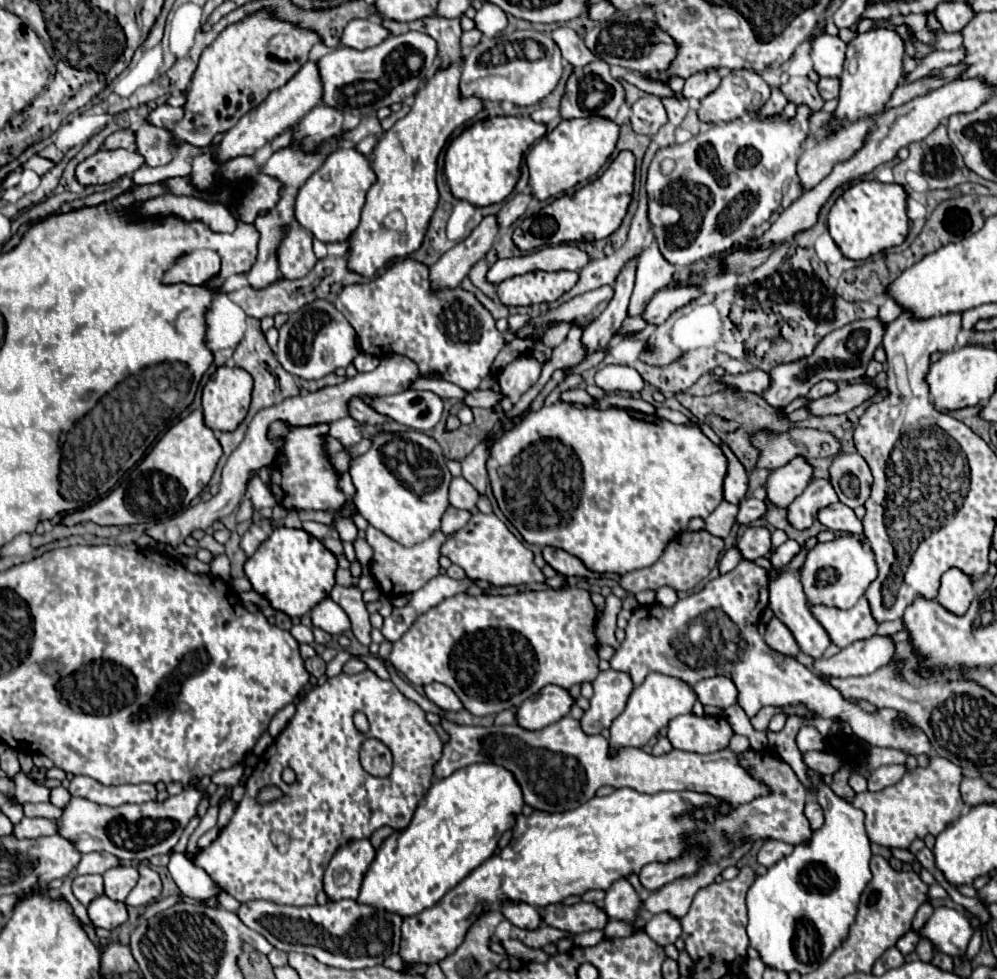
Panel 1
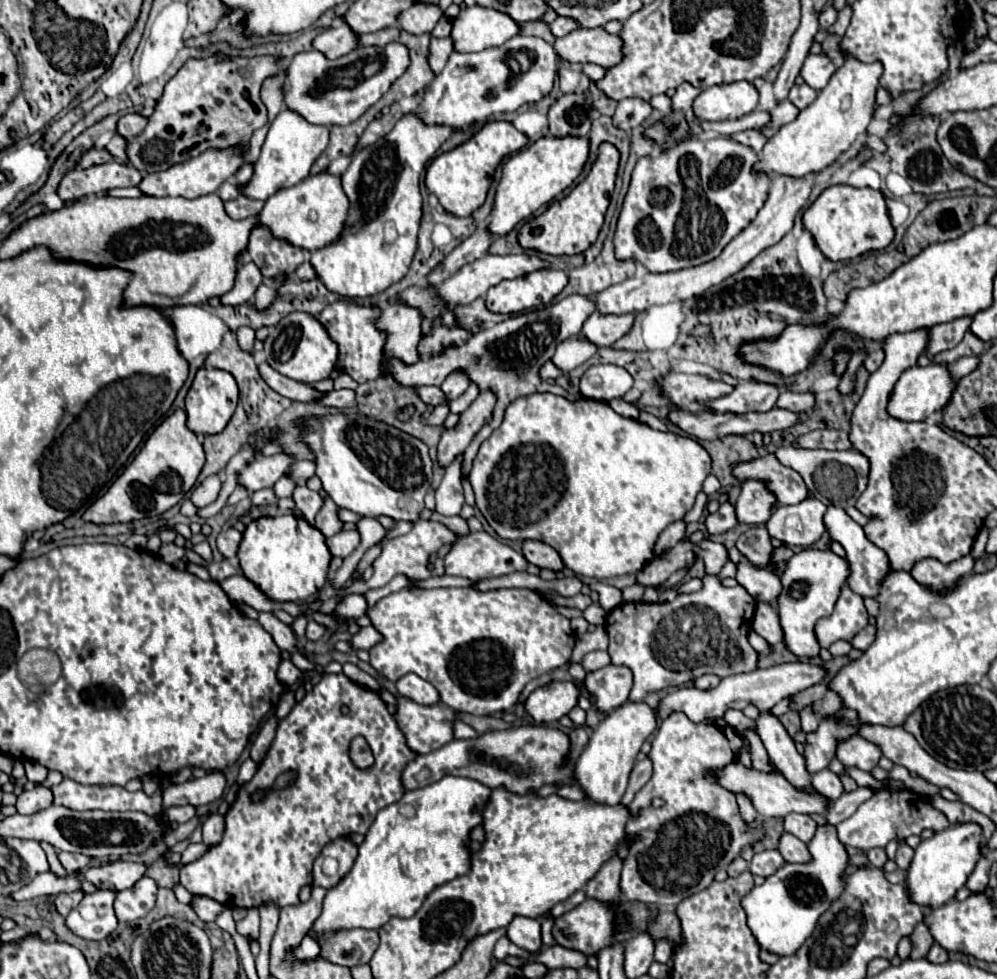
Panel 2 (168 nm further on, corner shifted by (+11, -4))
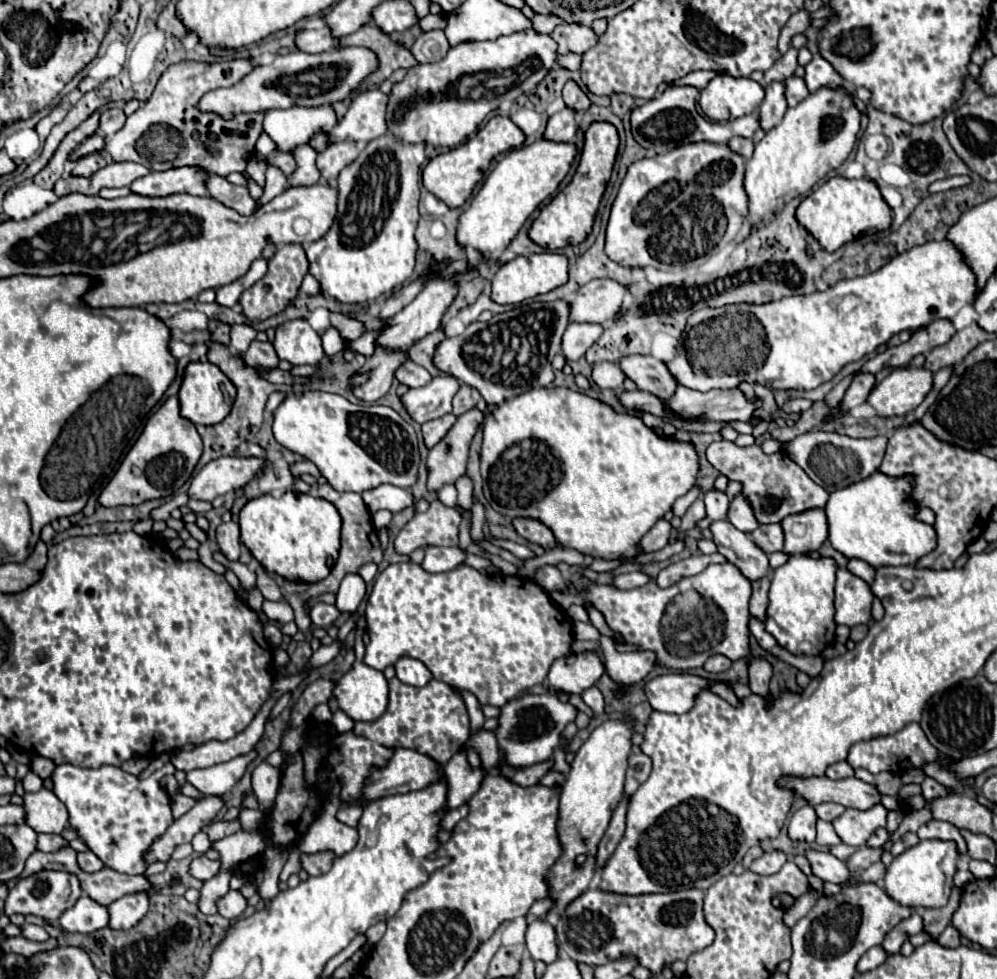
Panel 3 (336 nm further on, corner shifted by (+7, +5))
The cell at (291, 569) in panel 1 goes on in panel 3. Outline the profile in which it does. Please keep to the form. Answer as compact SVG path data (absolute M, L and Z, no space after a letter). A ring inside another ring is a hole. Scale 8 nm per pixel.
M285 491L281 497L261 495L245 503L239 513L241 525L241 541L249 547L251 555L273 575L281 575L285 579L303 579L303 581L321 581L329 575L331 565L329 559L337 559L339 553L339 535L341 535L341 515L333 503L321 497L313 497L309 493Z

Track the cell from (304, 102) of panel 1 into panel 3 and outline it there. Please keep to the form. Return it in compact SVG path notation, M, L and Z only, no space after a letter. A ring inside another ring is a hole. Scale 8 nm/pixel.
M169 169L161 173L149 173L137 181L131 183L131 193L143 195L143 197L167 197L175 193L189 193L197 197L205 197L205 181L207 173L201 173L201 169Z

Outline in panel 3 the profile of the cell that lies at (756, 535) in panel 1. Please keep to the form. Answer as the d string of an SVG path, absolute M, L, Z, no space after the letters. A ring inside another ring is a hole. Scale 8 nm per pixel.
M759 525L751 533L751 539L767 555L771 555L775 551L783 551L783 529L781 529L781 525Z

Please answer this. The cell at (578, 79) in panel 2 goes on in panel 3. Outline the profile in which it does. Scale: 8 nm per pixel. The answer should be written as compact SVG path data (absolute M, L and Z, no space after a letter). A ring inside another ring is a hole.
M567 81L567 85L563 87L563 101L569 109L573 109L575 113L581 113L581 111L587 111L591 101L587 99L587 95L581 91L581 87L573 81Z

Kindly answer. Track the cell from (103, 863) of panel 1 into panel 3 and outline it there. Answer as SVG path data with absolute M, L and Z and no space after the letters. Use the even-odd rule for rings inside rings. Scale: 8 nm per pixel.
M49 833L37 835L37 849L39 851L57 851L61 845L67 845L67 841L61 835L49 835Z

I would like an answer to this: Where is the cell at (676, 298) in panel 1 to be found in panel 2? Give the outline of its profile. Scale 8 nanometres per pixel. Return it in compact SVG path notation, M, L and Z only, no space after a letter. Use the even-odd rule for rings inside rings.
M593 312L583 330L581 336L585 336L587 340L591 340L597 346L613 346L613 342L617 342L619 338L623 338L635 322L635 314L601 314L601 312Z

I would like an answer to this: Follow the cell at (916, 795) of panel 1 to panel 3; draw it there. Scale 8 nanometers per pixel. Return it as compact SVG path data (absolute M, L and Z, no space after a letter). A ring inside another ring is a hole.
M875 805L869 811L845 809L845 813L833 821L833 827L843 843L861 847L877 827L885 827L885 819L887 809L883 809L883 805Z

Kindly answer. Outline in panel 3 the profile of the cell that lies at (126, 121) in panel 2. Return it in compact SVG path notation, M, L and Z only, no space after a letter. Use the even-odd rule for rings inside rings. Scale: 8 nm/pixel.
M107 109L99 117L97 133L105 135L105 137L111 137L113 133L117 133L123 127L123 123L125 123L125 113L121 109Z

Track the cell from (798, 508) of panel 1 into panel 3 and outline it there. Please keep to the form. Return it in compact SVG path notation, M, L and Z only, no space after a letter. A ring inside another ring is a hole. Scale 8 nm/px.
M811 509L809 513L797 513L793 517L785 517L781 525L785 531L783 553L787 555L809 555L817 551L827 539L823 509Z

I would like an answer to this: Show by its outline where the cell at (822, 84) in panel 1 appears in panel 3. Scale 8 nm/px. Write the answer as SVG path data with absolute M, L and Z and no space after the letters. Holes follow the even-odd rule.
M789 77L785 81L785 99L787 99L787 105L789 107L795 107L807 95L809 95L809 91L805 89L805 81L801 77Z

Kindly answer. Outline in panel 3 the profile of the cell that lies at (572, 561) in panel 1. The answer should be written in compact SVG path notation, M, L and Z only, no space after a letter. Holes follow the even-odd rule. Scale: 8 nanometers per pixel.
M515 517L513 519L513 527L515 531L525 537L531 543L539 543L543 547L555 547L555 537L551 533L549 527L545 527L541 521L537 519L527 519L527 517Z

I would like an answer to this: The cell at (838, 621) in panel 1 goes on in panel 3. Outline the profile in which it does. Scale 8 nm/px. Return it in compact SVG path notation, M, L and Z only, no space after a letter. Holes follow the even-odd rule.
M845 567L837 569L835 583L835 621L839 625L861 625L871 621L871 603L875 595L871 587L847 571Z

